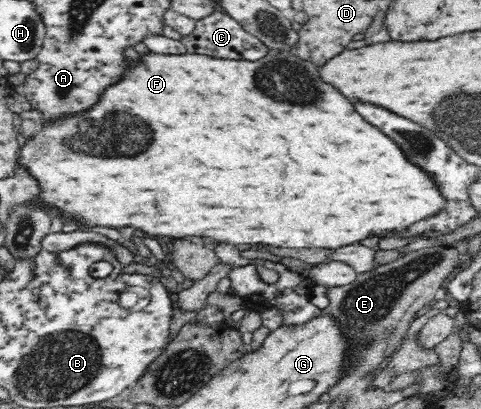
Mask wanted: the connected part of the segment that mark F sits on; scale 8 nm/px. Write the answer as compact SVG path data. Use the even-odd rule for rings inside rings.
M288 50L272 52L261 60L223 60L211 58L204 54L154 54L142 55L142 62L131 63L132 72L124 76L124 80L104 92L104 100L100 100L87 114L74 115L71 119L60 120L42 127L42 130L25 142L19 149L17 164L24 166L37 180L42 194L37 196L40 203L54 206L62 212L70 212L68 216L80 220L82 224L96 224L96 226L112 226L112 228L138 228L150 236L172 236L174 239L184 236L206 236L216 238L220 243L231 245L240 244L270 244L278 248L340 248L370 236L388 236L392 232L402 232L406 226L412 226L420 220L426 220L447 207L447 197L436 188L432 176L422 170L420 166L412 164L402 148L388 138L384 132L368 124L342 96L342 92L332 84L326 84L320 78L320 69L313 62L301 60ZM258 76L268 76L260 80Z

